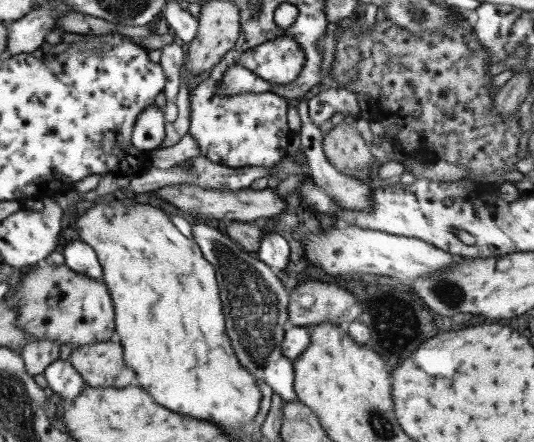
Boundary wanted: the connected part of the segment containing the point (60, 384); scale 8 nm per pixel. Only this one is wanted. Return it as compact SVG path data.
M56 359L47 365L42 374L47 381L47 387L65 401L75 399L82 388L85 388L81 376L73 369L68 360Z

